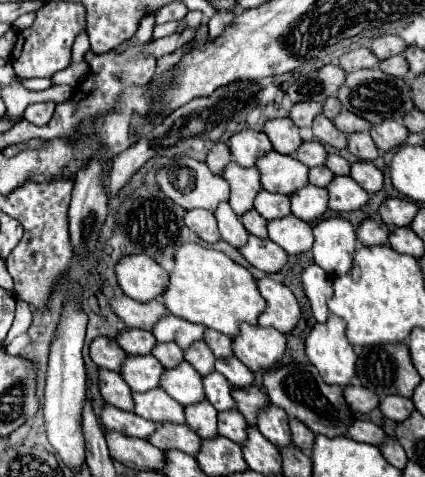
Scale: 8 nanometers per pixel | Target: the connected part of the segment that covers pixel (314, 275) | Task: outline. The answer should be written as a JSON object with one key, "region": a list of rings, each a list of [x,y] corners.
{"region":[[[312,264],[312,266],[308,266],[308,268],[304,270],[304,274],[302,274],[302,284],[304,284],[304,292],[306,292],[308,300],[310,300],[314,318],[316,318],[318,322],[328,320],[330,310],[328,310],[328,306],[326,306],[326,300],[330,298],[330,292],[334,292],[334,290],[332,290],[332,278],[330,278],[326,272],[322,272],[320,266]]]}

